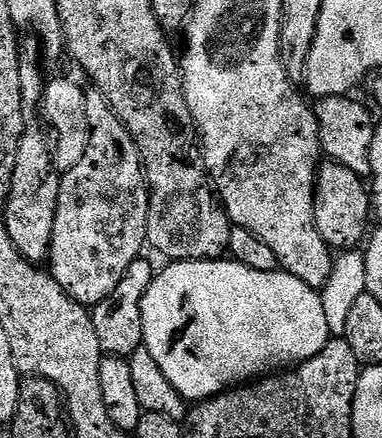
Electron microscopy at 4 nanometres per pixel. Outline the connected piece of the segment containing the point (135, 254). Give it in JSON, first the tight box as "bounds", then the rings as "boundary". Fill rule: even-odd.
{"bounds":[47,91,149,309],"boundary":[[[85,91],[85,116],[89,122],[87,153],[83,153],[78,163],[61,175],[59,205],[55,209],[55,229],[51,235],[47,270],[76,303],[83,303],[92,309],[115,293],[115,285],[123,281],[123,273],[127,273],[133,262],[142,258],[144,251],[141,250],[146,250],[149,238],[149,184],[137,143],[101,91]]]}

